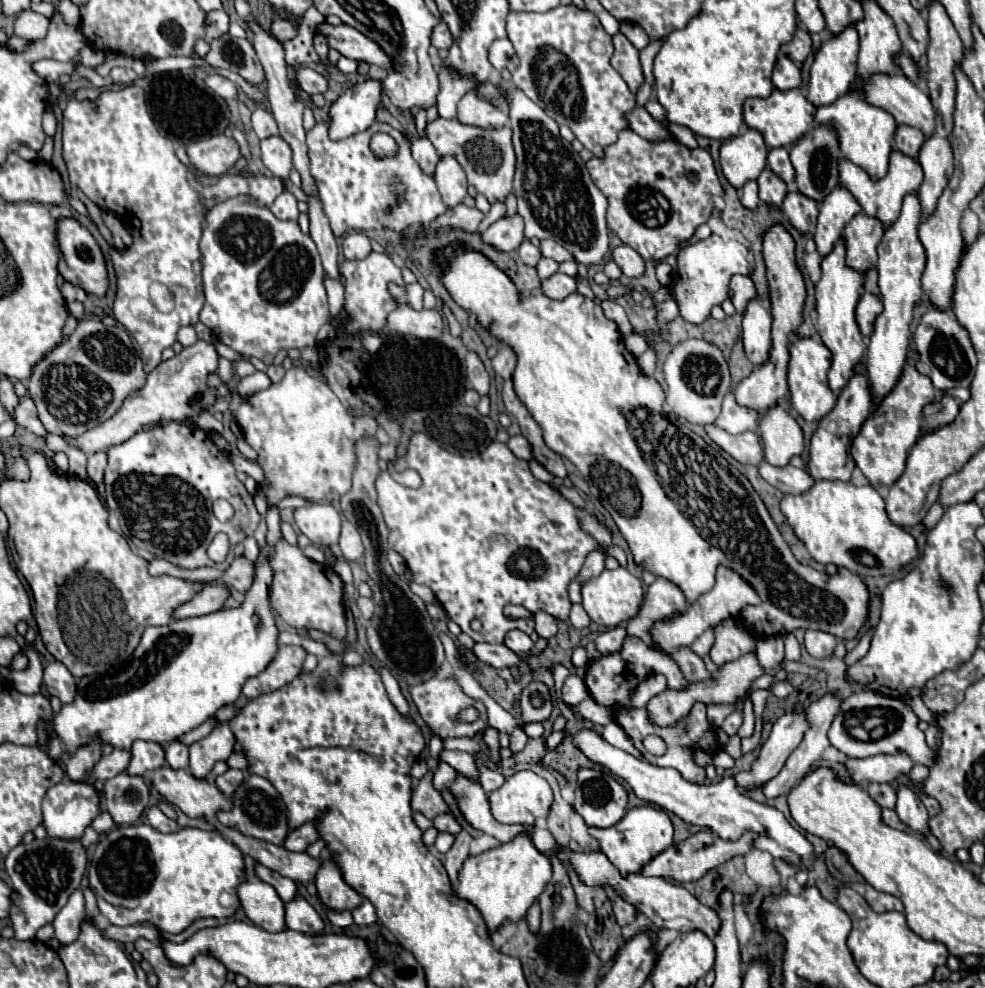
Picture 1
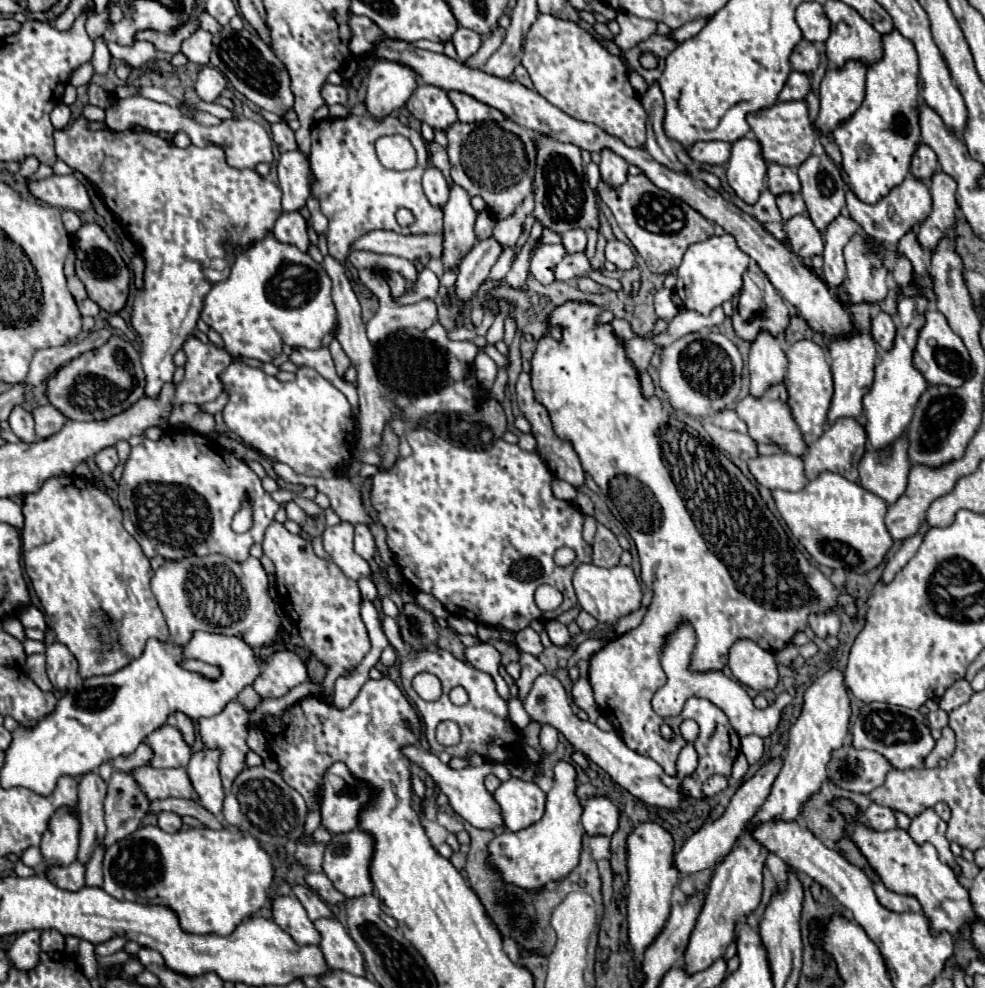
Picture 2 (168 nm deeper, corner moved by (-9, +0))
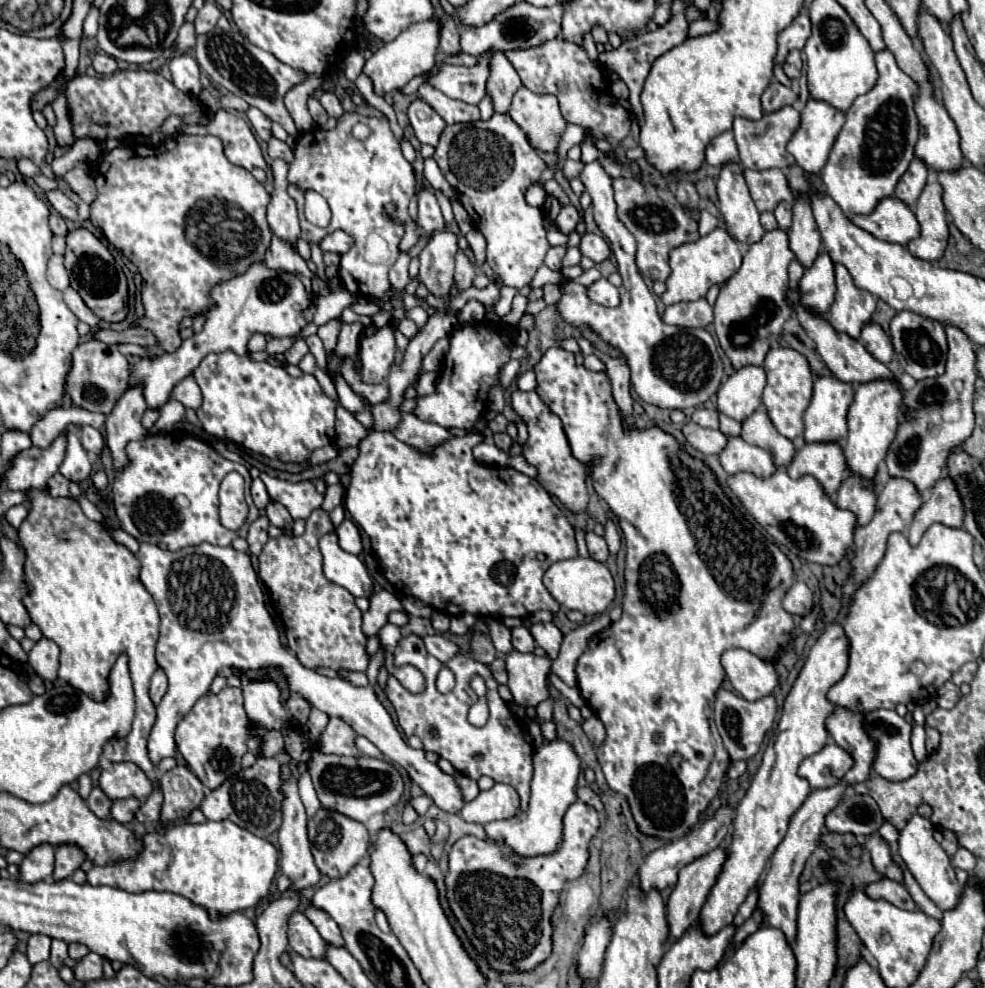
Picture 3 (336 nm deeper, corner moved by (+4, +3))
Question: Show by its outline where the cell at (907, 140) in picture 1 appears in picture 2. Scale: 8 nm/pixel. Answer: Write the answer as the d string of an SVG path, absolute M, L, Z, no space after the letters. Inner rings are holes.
M920 144L920 148L916 148L914 156L912 156L912 170L910 174L914 178L920 178L924 182L928 182L928 178L938 170L938 160L936 154L932 152L932 148L928 148L926 144Z

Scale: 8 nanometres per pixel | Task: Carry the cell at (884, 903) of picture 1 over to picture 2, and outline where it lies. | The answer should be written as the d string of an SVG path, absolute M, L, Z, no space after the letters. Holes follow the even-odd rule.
M882 882L874 884L874 892L876 892L878 902L880 902L884 908L892 910L892 912L922 912L922 908L920 908L920 904L918 904L916 898L890 892Z

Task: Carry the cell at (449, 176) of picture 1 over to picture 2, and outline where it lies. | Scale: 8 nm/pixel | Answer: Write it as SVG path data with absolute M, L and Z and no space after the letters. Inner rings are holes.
M458 184L450 186L450 198L444 206L444 268L458 264L458 260L476 244L474 220L476 210L470 204L472 196Z

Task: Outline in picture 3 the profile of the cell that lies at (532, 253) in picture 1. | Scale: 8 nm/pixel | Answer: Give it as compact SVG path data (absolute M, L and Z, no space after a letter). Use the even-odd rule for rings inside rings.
M551 247L547 251L547 257L545 257L545 265L551 267L551 269L561 269L561 259L565 255L565 249L567 247Z

